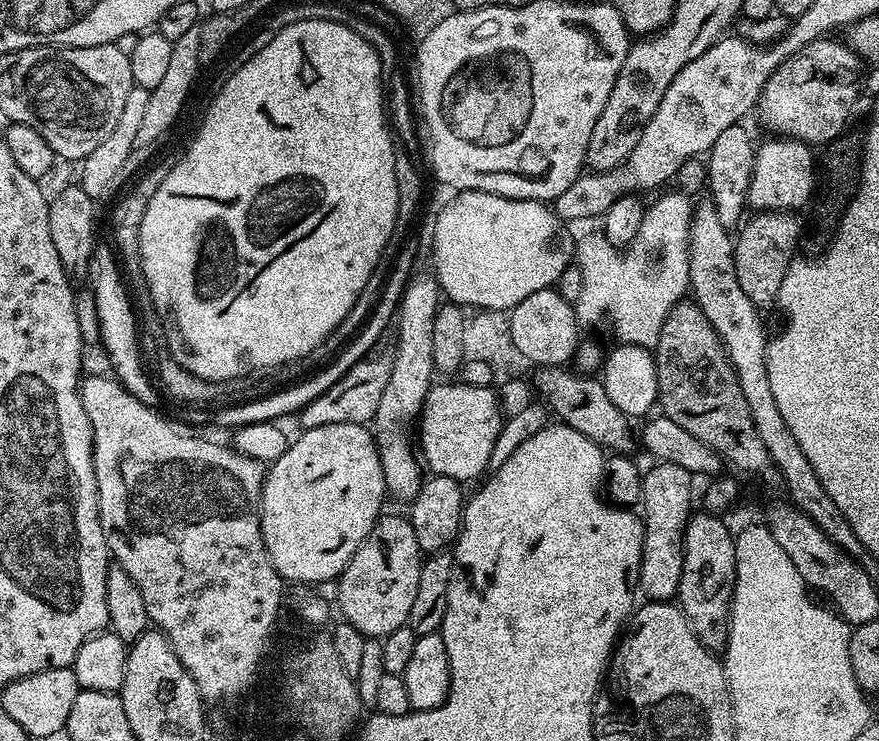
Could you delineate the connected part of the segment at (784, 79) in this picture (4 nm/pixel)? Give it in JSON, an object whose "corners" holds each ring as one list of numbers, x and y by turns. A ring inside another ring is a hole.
{"corners":[[821,38,802,46,802,50,772,71,758,103,760,120,772,131,769,133,809,146,823,146,840,139,858,98,852,94,852,88,848,88,848,80,836,80,836,76,840,76,836,68,844,68,840,60,852,60,856,53,843,39,832,39,836,38]]}

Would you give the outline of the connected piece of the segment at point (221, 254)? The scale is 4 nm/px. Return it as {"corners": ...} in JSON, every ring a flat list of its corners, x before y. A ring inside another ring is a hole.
{"corners":[[319,18,296,20,293,24,288,24,284,28,273,31,270,42,266,42,266,46,256,48,251,58,243,61,239,66,241,68,221,86,220,93,213,98,212,105,209,106,208,113,205,114,204,121,201,122,200,129,197,130,196,137,192,140,192,145,184,152,184,157,176,165,173,163,169,167,162,186,158,186,158,190,154,190,154,198,150,198,150,206,146,206,146,214,142,214,142,222,138,230,142,274,148,283,154,306,170,325,166,332,167,351,171,353,176,363,184,367,190,374,213,382,243,378,246,375,254,374,256,371,267,371,276,369,282,364,300,362,303,356,310,354,312,356,327,336,350,314,351,308,359,295,362,294,363,287,366,286,372,272,382,264,380,255,383,254,384,247,391,240,394,240,396,215,398,214,398,183,395,182,395,158,398,148,396,144,392,145,394,132,390,127,389,113,386,111,386,68,385,65,381,64,374,45,371,45,366,38,362,38,351,28,333,20]]}

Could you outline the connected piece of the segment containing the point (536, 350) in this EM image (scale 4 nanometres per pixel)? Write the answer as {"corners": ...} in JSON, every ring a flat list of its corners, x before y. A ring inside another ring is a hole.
{"corners":[[543,288,538,294,530,294,530,298,522,298,522,302,511,309,508,320,514,344,529,365,564,366,575,357,576,345,582,339,582,325,576,319,574,304,562,298,556,290]]}

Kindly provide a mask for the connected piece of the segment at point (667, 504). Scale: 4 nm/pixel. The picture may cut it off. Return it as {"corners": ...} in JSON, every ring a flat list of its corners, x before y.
{"corners":[[656,462,653,468,643,473,642,519,644,522,644,541,640,559,639,591,645,592,652,602,668,602,679,593,682,582,682,562,684,561,684,531,688,519,694,511,694,492,692,496,693,473,677,464]]}

